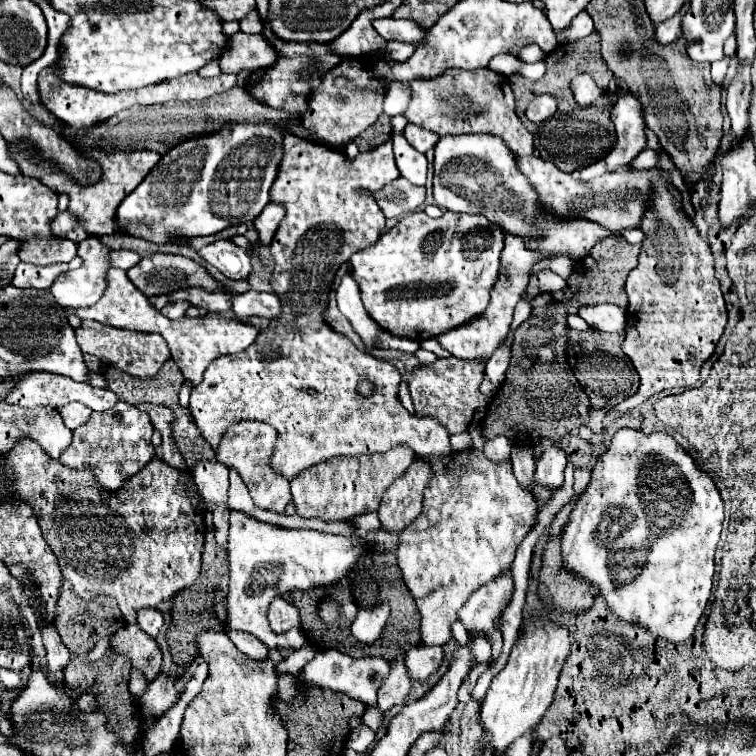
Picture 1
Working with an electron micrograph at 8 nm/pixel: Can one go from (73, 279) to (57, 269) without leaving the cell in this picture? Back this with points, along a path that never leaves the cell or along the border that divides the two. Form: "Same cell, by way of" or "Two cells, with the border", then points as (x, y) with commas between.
Two cells, with the border (50, 289), (54, 280), (60, 274), (68, 270), (80, 268), (82, 259), (79, 259), (77, 255)

